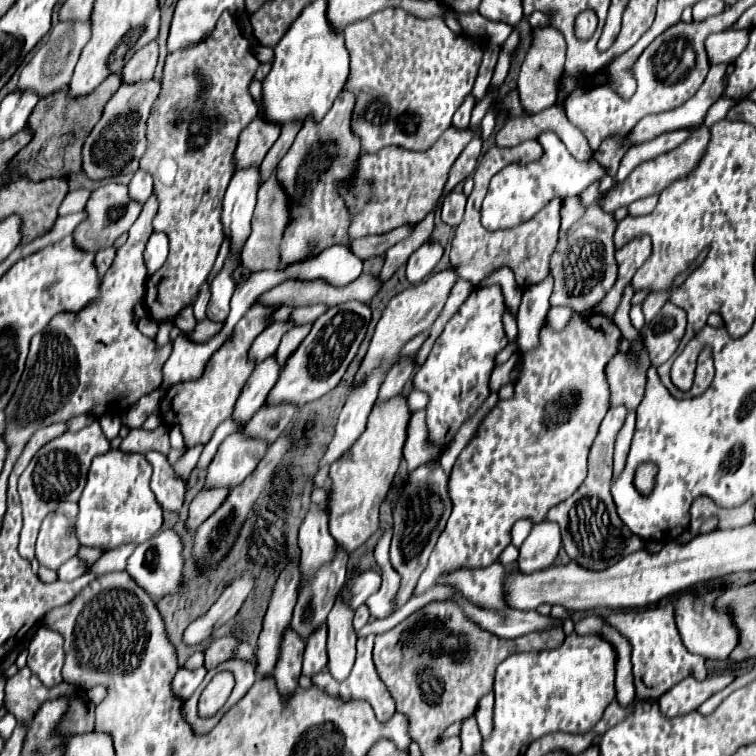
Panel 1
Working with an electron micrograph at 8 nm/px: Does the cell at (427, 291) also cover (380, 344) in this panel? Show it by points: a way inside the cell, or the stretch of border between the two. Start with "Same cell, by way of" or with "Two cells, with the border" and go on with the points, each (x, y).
Same cell, by way of (404, 318)

